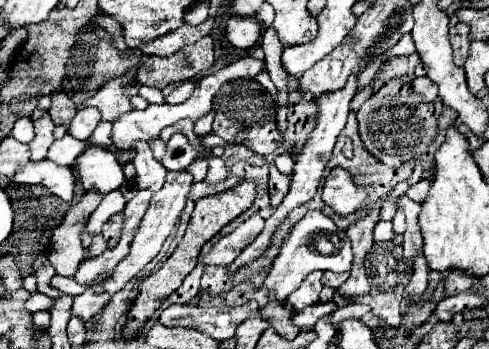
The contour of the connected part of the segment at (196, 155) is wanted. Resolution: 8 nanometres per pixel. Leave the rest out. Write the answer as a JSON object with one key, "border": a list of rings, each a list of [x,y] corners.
{"border":[[[174,133],[170,137],[170,141],[166,143],[166,155],[161,163],[167,170],[185,170],[192,161],[202,159],[212,153],[212,147],[208,147],[204,143],[200,143],[200,147],[202,147],[202,151],[196,151],[196,147],[188,143],[184,133]]]}

